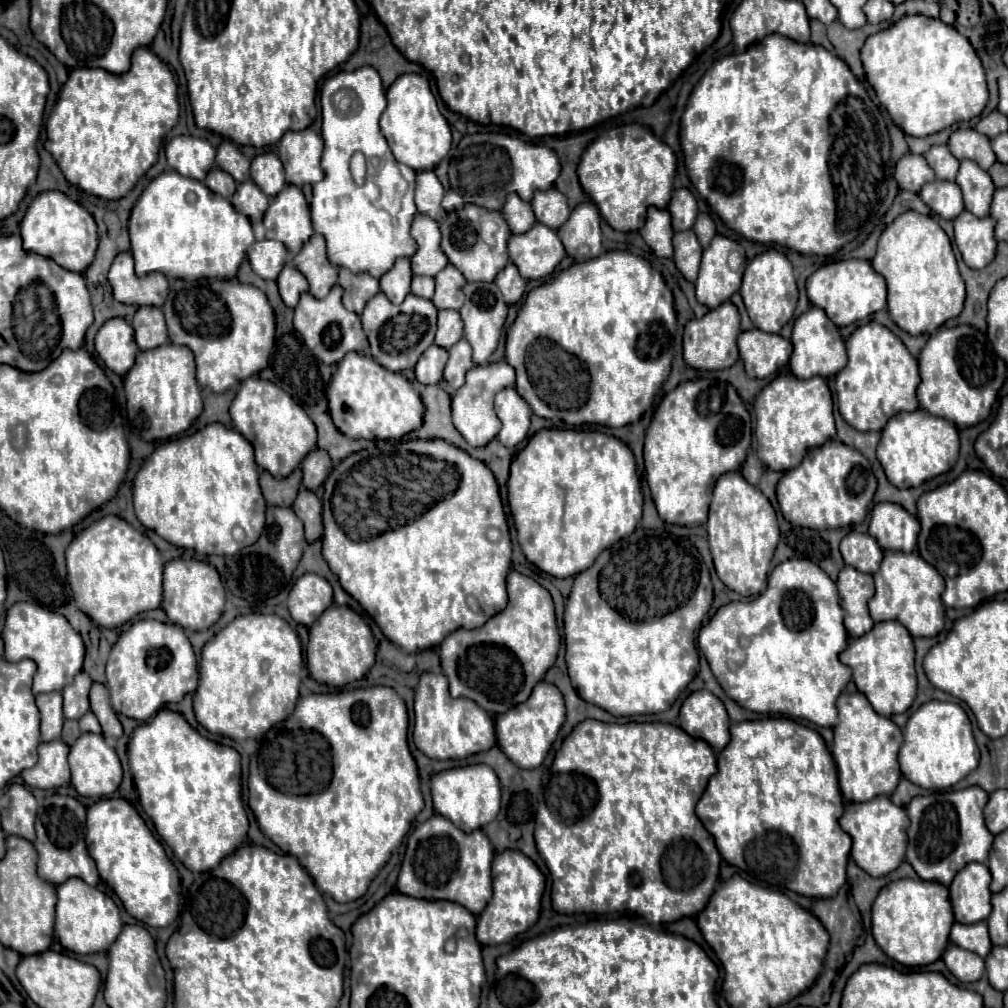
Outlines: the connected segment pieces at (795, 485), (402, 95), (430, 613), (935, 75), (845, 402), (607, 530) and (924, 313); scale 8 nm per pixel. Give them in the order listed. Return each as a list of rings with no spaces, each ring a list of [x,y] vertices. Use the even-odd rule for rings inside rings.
[[[830,440],[822,448],[808,452],[802,464],[786,472],[776,486],[782,516],[790,524],[810,530],[828,530],[860,524],[868,514],[874,492],[876,478],[866,456],[862,456],[856,448],[850,448],[836,440]]]
[[[402,74],[388,88],[386,100],[388,106],[380,118],[380,130],[388,140],[396,160],[410,166],[414,172],[434,170],[438,162],[450,152],[452,130],[444,116],[438,112],[438,104],[428,80],[420,74]]]
[[[410,440],[410,442],[398,442],[398,446],[411,450],[419,456],[430,456],[434,460],[439,458],[457,466],[460,474],[458,490],[450,498],[432,506],[426,514],[422,514],[422,518],[418,518],[410,526],[404,526],[402,530],[390,530],[370,542],[352,542],[350,538],[346,538],[346,534],[342,534],[340,526],[334,522],[330,498],[326,496],[326,488],[324,488],[322,556],[328,562],[330,570],[338,576],[342,588],[354,600],[358,600],[358,604],[374,618],[382,634],[392,644],[400,646],[406,652],[420,652],[438,646],[442,638],[446,638],[446,634],[462,626],[464,628],[482,626],[490,616],[506,608],[508,602],[506,574],[510,570],[512,548],[510,548],[510,534],[508,534],[508,524],[504,518],[498,486],[494,474],[488,470],[484,462],[472,458],[464,450],[444,440]],[[490,526],[502,528],[500,540],[496,542],[488,540],[486,530]]]
[[[904,16],[896,24],[870,36],[862,48],[862,64],[866,80],[872,84],[876,98],[888,110],[890,118],[908,136],[930,136],[958,122],[978,116],[988,102],[986,76],[972,44],[956,28],[928,16]]]
[[[868,322],[854,330],[846,342],[848,364],[836,374],[836,396],[842,418],[856,430],[882,430],[898,412],[918,408],[918,362],[898,336],[886,326]]]
[[[552,428],[536,432],[526,448],[512,460],[508,502],[518,532],[518,544],[526,560],[550,576],[570,578],[588,570],[602,550],[636,530],[642,518],[644,498],[634,456],[624,442],[600,432]]]
[[[918,212],[900,214],[882,232],[882,236],[878,240],[876,256],[872,258],[870,264],[886,280],[886,286],[888,286],[887,310],[890,312],[890,318],[898,324],[898,328],[906,330],[908,334],[914,334],[914,336],[916,334],[932,334],[946,320],[956,318],[962,312],[966,290],[964,290],[964,280],[962,280],[958,266],[956,266],[952,244],[950,244],[950,238],[946,236],[946,232],[930,216],[922,216]]]

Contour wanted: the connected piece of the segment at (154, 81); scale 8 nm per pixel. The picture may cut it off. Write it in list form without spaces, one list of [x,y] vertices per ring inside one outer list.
[[[138,48],[132,56],[132,68],[126,74],[110,74],[102,68],[70,70],[70,78],[62,86],[60,98],[46,122],[44,146],[70,184],[104,200],[120,200],[156,162],[162,140],[176,126],[178,116],[180,106],[170,68],[150,48]]]

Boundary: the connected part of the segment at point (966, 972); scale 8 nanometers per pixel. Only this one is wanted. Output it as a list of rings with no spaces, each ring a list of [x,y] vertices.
[[[950,944],[946,948],[942,960],[952,976],[960,982],[976,982],[984,974],[984,960],[970,950],[962,950],[956,944]]]

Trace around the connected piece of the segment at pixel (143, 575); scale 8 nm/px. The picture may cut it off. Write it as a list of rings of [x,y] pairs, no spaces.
[[[104,516],[96,520],[92,526],[88,526],[82,534],[78,534],[66,550],[66,564],[68,564],[68,582],[78,608],[102,628],[120,628],[136,614],[156,610],[162,602],[164,560],[158,548],[150,542],[148,536],[144,536],[118,516]]]

